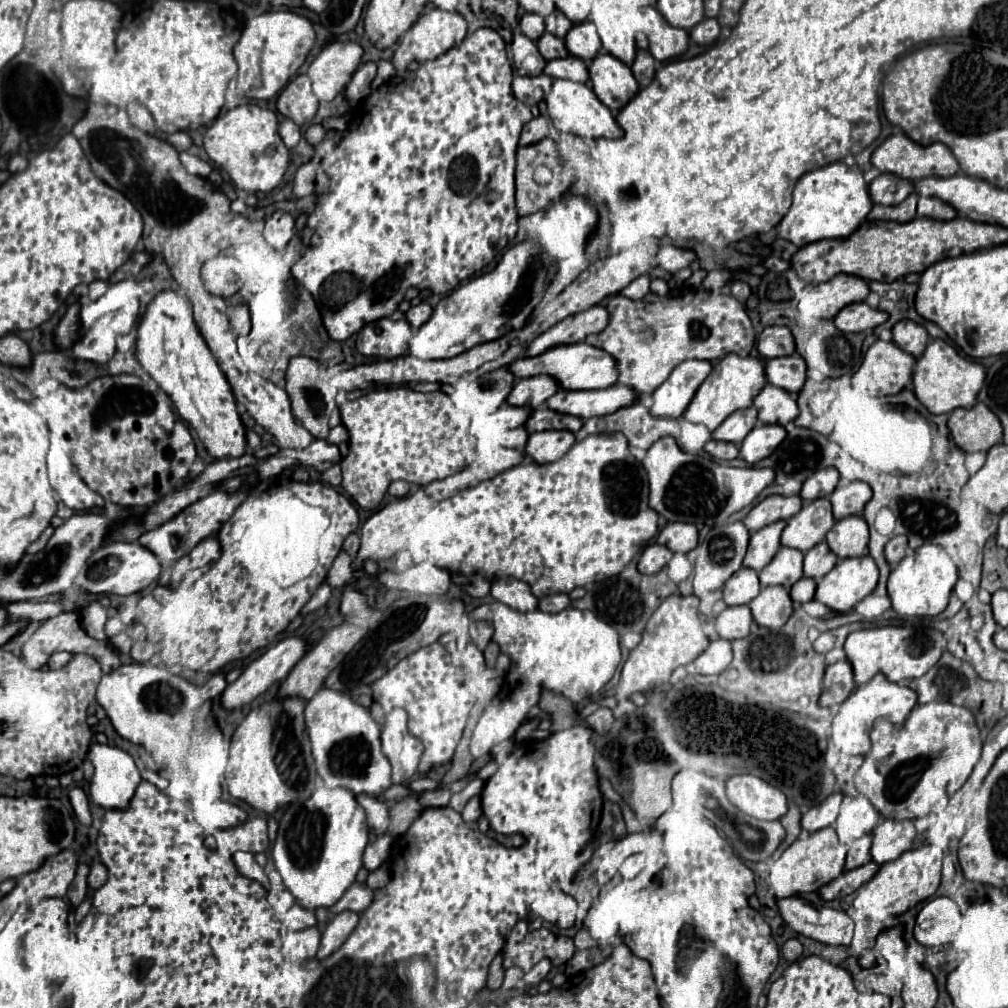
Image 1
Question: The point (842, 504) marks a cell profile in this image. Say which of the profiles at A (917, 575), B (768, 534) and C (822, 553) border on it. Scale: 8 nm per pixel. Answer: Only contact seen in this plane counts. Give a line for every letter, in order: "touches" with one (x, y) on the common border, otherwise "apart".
A: apart
B: apart
C: apart

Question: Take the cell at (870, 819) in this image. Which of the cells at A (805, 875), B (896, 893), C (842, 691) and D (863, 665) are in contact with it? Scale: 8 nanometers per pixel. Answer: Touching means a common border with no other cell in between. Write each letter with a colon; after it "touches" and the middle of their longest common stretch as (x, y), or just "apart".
A: touches (838, 838)
B: apart
C: apart
D: apart

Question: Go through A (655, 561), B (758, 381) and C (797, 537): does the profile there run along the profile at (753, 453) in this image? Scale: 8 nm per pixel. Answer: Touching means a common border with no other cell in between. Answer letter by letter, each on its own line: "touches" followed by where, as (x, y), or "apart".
A: apart
B: apart
C: apart

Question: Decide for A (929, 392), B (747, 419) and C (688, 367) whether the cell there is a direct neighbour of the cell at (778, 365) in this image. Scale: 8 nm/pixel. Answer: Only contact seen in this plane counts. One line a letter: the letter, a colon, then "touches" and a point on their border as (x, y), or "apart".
A: apart
B: apart
C: apart

